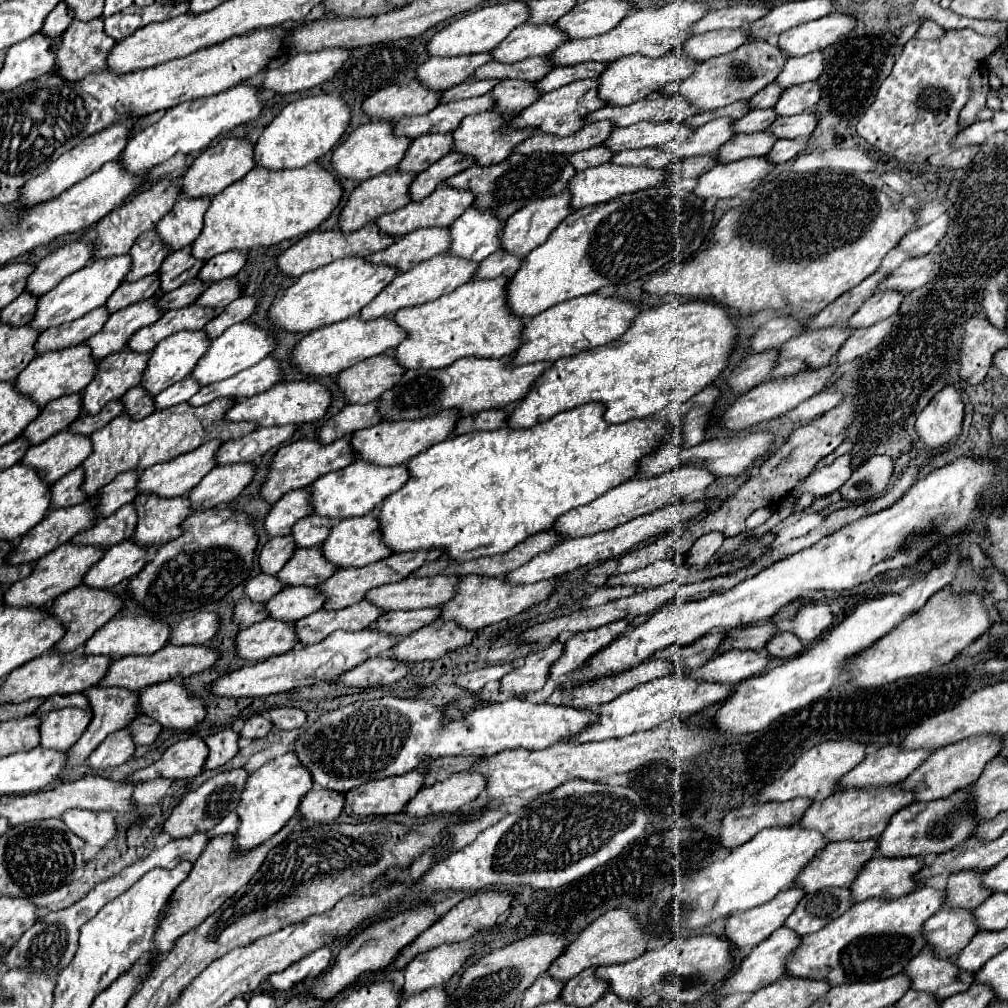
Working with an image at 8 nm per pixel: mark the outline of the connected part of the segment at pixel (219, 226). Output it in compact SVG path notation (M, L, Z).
M319 163L279 171L255 167L243 179L213 197L211 207L205 213L205 227L193 243L193 255L197 259L211 259L213 255L231 249L249 251L257 245L277 245L283 239L305 235L333 213L341 197L343 187L335 175Z

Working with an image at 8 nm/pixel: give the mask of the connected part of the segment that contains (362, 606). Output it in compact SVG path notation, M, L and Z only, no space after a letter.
M361 601L357 605L345 609L319 609L295 623L295 633L299 635L301 645L311 645L323 641L333 631L363 631L371 627L381 615L387 611L375 607L369 601Z

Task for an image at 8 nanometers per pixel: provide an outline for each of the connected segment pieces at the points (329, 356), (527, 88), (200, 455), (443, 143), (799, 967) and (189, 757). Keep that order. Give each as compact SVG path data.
M355 315L355 317L343 319L343 321L331 323L327 327L319 327L319 329L311 331L309 335L305 335L295 345L291 359L293 359L293 365L297 365L303 373L323 377L323 375L333 375L343 369L349 369L355 363L365 361L367 357L387 353L387 351L395 349L405 337L407 337L407 333L391 317L377 317L371 321L365 321Z
M507 79L491 91L495 97L495 111L499 113L511 113L521 111L535 103L541 95L541 91L535 87L533 81L519 81L519 79Z
M211 439L195 451L145 469L139 477L139 493L155 493L163 497L187 495L187 491L197 487L201 479L217 465L215 451L219 451L221 443L221 439Z
M431 133L413 141L403 161L399 163L401 171L421 173L441 157L453 151L453 135L451 133Z
M919 887L899 899L867 899L855 903L839 919L803 937L801 947L787 963L793 977L825 979L831 985L877 981L901 973L907 963L925 947L923 923L945 905L945 891Z
M189 737L167 747L163 757L153 765L129 775L129 783L143 783L147 779L193 779L203 771L207 759L207 745L201 737Z

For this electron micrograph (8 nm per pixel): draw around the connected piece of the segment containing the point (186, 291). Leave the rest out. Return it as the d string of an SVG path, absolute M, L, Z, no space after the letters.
M193 279L191 283L185 283L183 287L165 293L165 297L161 299L161 309L177 309L189 303L195 303L199 299L199 293L205 291L207 285L201 279Z

